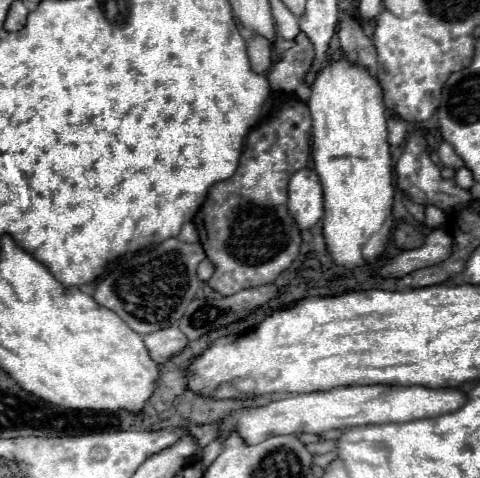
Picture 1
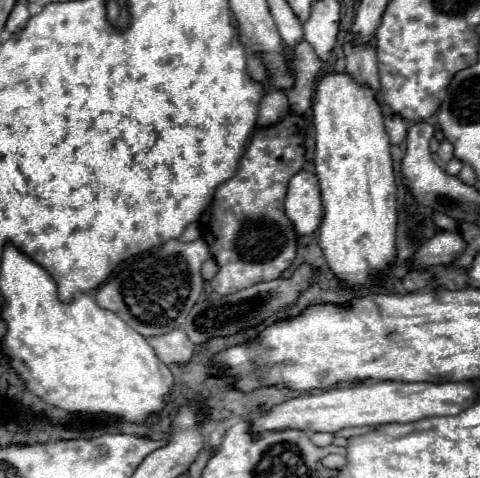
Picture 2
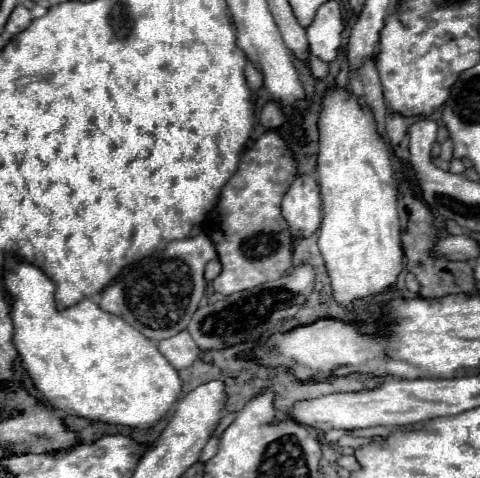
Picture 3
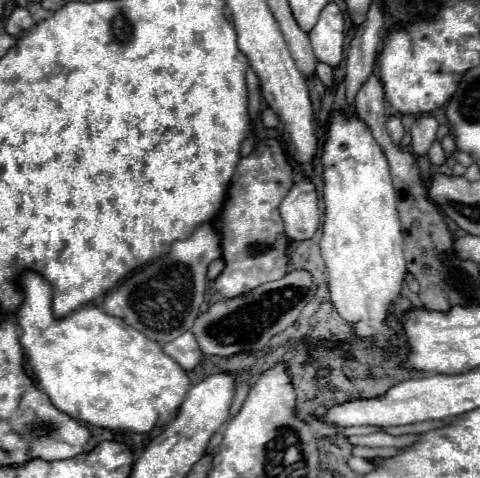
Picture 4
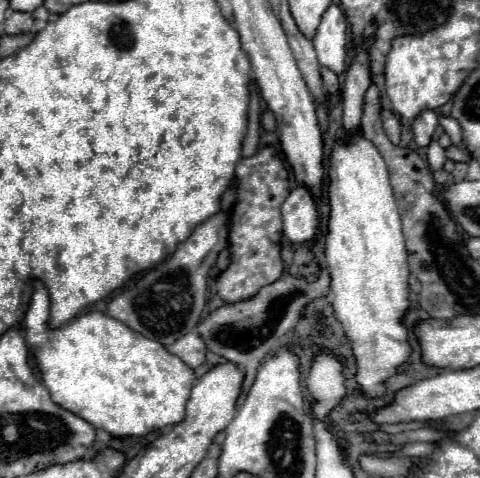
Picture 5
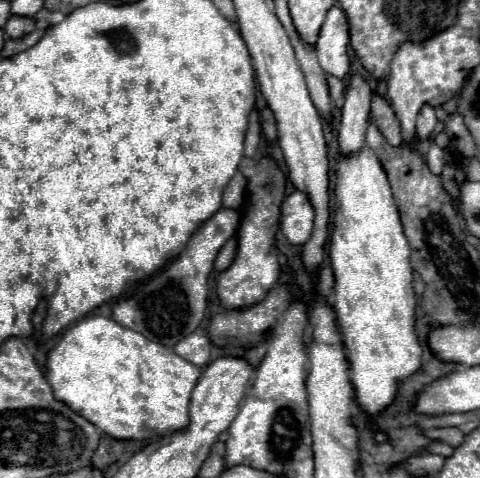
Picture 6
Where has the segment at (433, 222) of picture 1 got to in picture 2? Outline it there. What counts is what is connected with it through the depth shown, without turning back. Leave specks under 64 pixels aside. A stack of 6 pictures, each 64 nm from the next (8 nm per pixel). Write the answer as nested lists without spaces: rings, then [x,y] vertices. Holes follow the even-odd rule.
[[[434,213],[433,219],[439,229],[451,231],[451,232],[458,231],[459,228],[458,222],[456,220],[454,222],[454,219],[446,214]]]

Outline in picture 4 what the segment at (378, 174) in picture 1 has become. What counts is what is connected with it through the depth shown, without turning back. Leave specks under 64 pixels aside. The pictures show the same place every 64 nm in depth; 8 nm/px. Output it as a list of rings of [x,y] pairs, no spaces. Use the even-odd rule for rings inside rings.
[[[334,110],[330,114],[328,136],[322,150],[322,180],[324,180],[324,204],[326,218],[322,224],[320,250],[326,262],[330,300],[338,314],[348,320],[356,336],[372,336],[376,344],[388,342],[392,330],[384,324],[392,300],[400,296],[400,288],[406,274],[406,260],[402,250],[402,230],[396,210],[396,192],[392,186],[390,170],[382,148],[376,144],[370,128],[358,118],[356,112]]]

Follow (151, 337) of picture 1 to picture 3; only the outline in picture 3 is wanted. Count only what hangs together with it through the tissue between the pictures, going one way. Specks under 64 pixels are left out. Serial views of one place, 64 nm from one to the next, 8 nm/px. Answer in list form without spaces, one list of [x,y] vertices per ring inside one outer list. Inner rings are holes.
[[[188,330],[178,332],[168,340],[160,340],[158,350],[174,368],[188,368],[200,354],[200,348],[196,348],[196,342]]]

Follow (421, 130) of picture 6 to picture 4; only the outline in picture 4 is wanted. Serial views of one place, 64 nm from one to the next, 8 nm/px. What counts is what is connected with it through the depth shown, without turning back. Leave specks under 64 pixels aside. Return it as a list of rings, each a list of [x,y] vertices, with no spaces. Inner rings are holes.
[[[420,116],[412,124],[410,134],[412,134],[412,150],[416,156],[426,156],[428,148],[436,140],[436,130],[438,130],[438,122],[434,116]]]

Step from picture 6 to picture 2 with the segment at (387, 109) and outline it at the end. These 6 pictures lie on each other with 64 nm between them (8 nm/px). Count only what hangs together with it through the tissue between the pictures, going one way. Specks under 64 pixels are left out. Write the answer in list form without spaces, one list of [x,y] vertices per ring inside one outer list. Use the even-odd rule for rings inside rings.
[[[392,114],[392,116],[386,116],[386,132],[390,136],[390,144],[400,144],[404,138],[406,138],[406,130],[408,130],[408,124]]]

